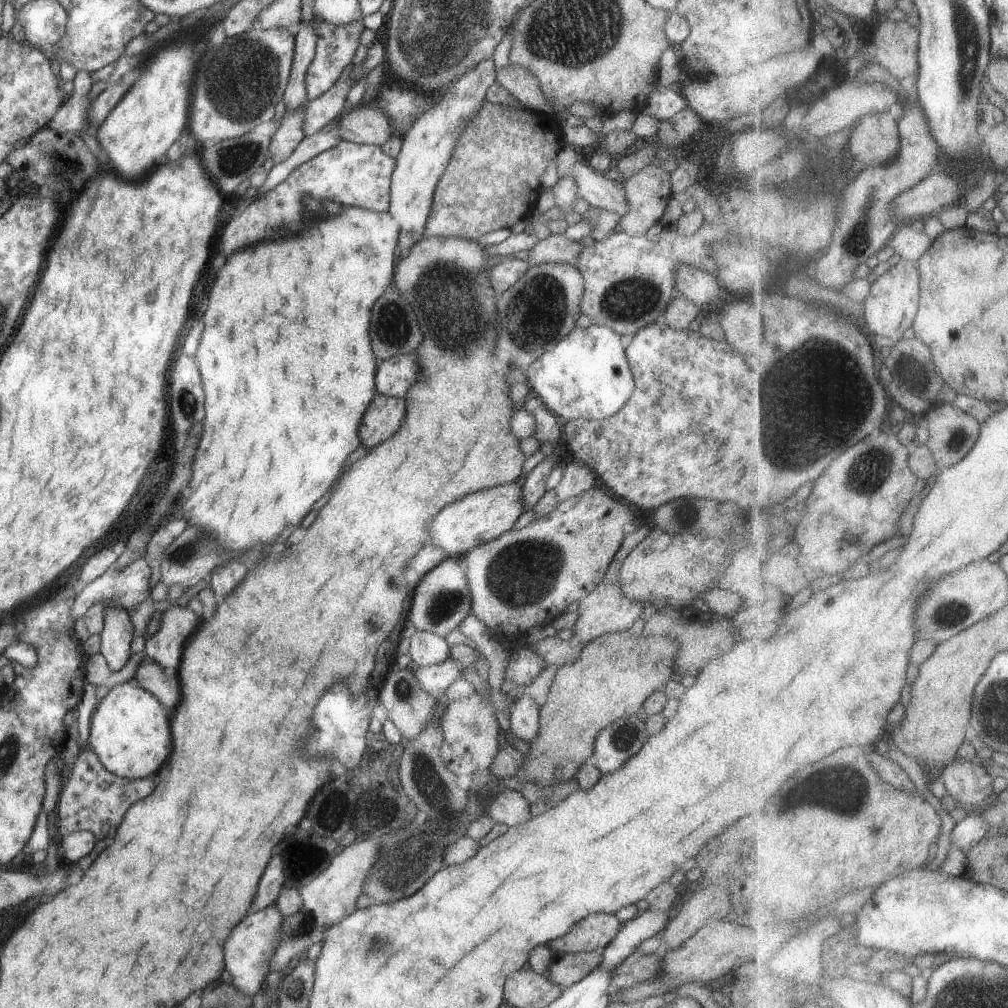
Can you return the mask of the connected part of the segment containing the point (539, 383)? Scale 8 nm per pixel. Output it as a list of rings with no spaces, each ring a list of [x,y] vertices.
[[[592,323],[587,328],[576,327],[526,370],[533,395],[540,397],[563,423],[576,419],[599,421],[614,416],[632,396],[635,387],[620,336],[604,325]]]

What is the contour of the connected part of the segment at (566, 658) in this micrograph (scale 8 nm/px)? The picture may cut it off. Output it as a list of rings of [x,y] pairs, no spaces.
[[[555,635],[546,637],[537,645],[528,645],[547,662],[547,666],[556,664],[556,666],[561,667],[576,662],[580,658],[584,642],[576,639],[561,640],[558,635]]]

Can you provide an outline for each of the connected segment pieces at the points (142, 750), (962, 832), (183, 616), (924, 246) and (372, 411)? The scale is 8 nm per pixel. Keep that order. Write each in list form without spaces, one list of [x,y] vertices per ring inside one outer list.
[[[128,681],[114,685],[93,710],[88,744],[104,768],[112,774],[129,779],[150,776],[152,772],[160,770],[160,766],[168,760],[168,754],[172,750],[170,714],[167,706],[142,687],[131,686]]]
[[[972,814],[957,824],[950,837],[954,846],[968,853],[982,844],[988,834],[990,834],[988,820],[980,814]]]
[[[176,601],[170,603],[170,608],[163,612],[160,629],[150,637],[146,636],[142,653],[162,665],[165,670],[175,672],[180,664],[183,648],[187,640],[197,632],[201,619],[188,605],[180,606]]]
[[[905,221],[901,224],[897,235],[890,245],[902,258],[920,261],[921,258],[935,245],[936,240],[925,231],[917,230],[914,225]]]
[[[376,393],[368,405],[358,436],[362,448],[372,448],[390,438],[401,426],[406,416],[406,401]]]

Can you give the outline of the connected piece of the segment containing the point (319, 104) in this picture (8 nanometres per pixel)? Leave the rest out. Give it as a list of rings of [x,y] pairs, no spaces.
[[[352,64],[346,65],[334,86],[307,104],[303,122],[305,136],[313,135],[328,123],[335,123],[338,120],[344,110],[346,96],[355,83]]]

